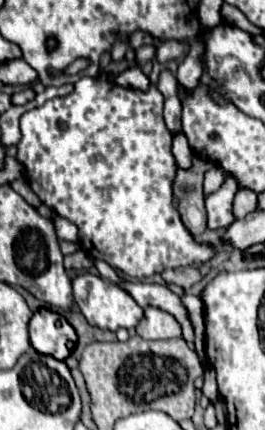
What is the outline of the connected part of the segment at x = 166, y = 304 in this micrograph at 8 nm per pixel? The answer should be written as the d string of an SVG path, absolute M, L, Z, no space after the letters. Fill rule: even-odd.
M122 281L120 287L124 291L128 291L132 295L132 299L140 305L140 307L160 307L168 313L172 313L176 317L176 321L182 325L184 331L184 339L192 345L194 341L194 331L192 325L188 321L188 311L182 307L180 297L174 295L166 285L154 285L154 283L140 283L140 281Z

